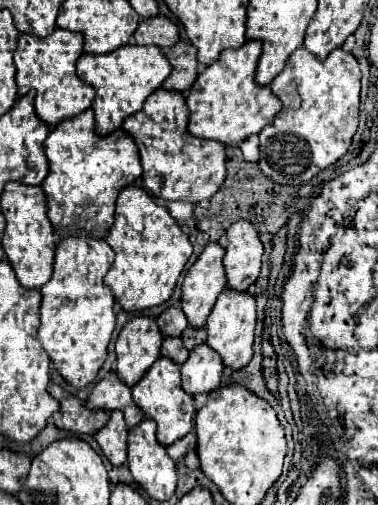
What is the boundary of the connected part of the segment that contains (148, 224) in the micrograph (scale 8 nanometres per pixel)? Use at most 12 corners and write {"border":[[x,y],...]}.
{"border":[[141,187],[117,197],[103,279],[123,311],[165,303],[193,253]]}

